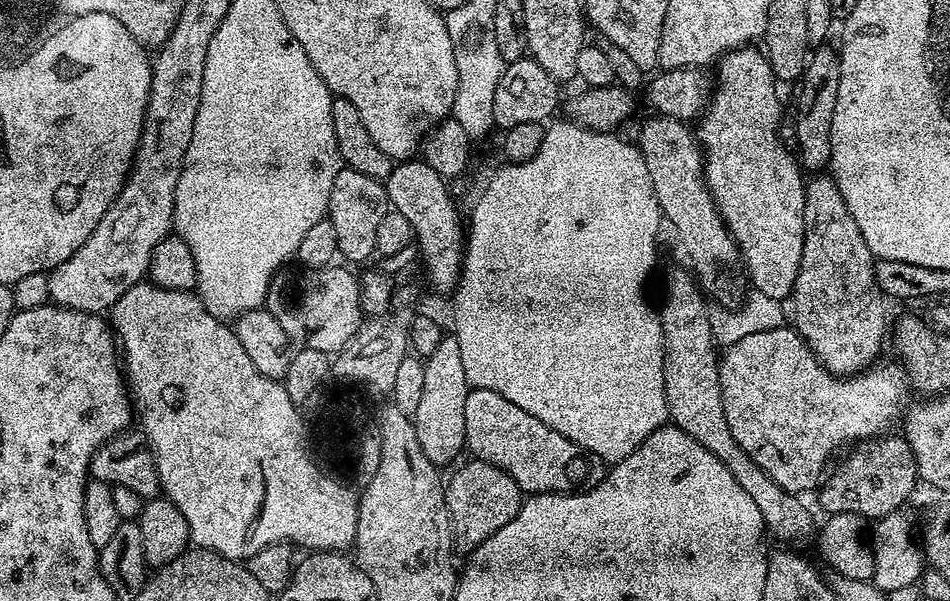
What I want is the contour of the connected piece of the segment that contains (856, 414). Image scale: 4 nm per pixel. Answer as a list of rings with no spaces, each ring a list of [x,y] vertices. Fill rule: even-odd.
[[[783,326],[764,333],[749,334],[740,342],[734,342],[733,345],[725,347],[719,357],[719,361],[720,393],[722,394],[722,406],[726,410],[726,422],[730,422],[730,434],[734,434],[738,446],[742,446],[742,450],[746,450],[746,454],[750,454],[750,458],[754,458],[754,462],[758,462],[758,466],[762,466],[762,470],[766,470],[770,474],[770,478],[774,478],[774,482],[778,482],[778,486],[782,486],[787,492],[805,494],[804,492],[810,491],[812,487],[813,491],[825,479],[826,473],[829,471],[828,463],[831,462],[832,455],[839,448],[845,447],[844,449],[847,449],[857,442],[871,440],[887,433],[891,429],[888,427],[895,420],[897,423],[901,419],[902,413],[906,408],[906,401],[909,399],[907,396],[910,384],[906,379],[903,367],[899,363],[883,364],[883,362],[877,362],[872,367],[865,368],[862,372],[857,372],[855,376],[835,376],[834,373],[827,372],[822,367],[820,359],[808,349],[808,345],[805,344],[799,332],[792,326]],[[832,420],[836,420],[836,424],[840,428],[832,428]]]

